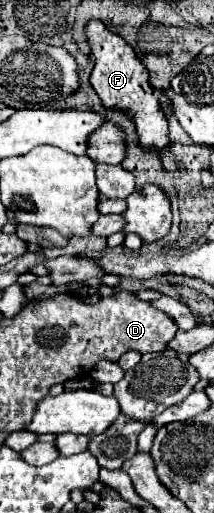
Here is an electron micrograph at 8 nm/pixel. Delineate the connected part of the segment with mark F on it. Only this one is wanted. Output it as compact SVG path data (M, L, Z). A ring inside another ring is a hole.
M88 19L84 33L88 37L88 45L94 57L94 69L90 75L90 83L94 91L98 93L100 101L104 103L104 107L120 107L128 111L128 115L132 115L132 121L138 127L140 143L144 143L144 147L154 147L156 151L166 149L170 143L166 137L168 123L160 111L158 99L152 95L152 85L148 83L148 71L140 63L132 47L122 37L112 33L100 19Z

